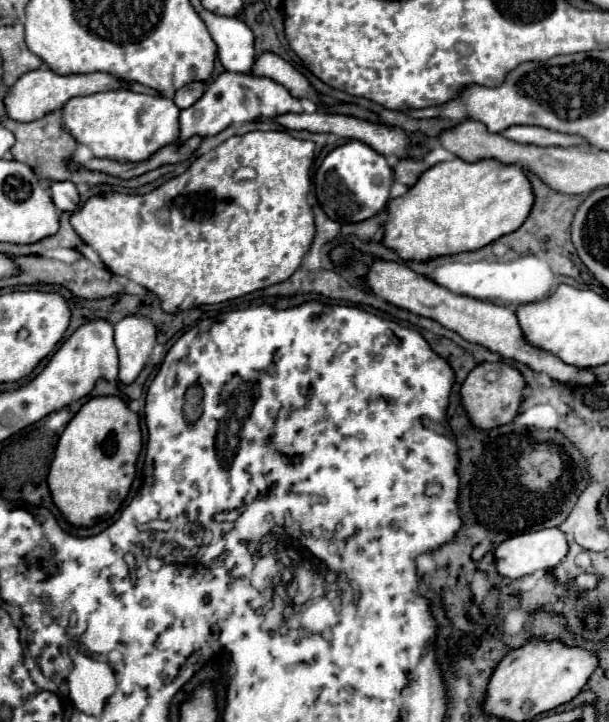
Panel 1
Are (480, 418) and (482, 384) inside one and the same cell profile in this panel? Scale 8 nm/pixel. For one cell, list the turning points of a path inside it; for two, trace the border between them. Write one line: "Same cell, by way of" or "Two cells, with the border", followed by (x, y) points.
Same cell, by way of (482, 392)

